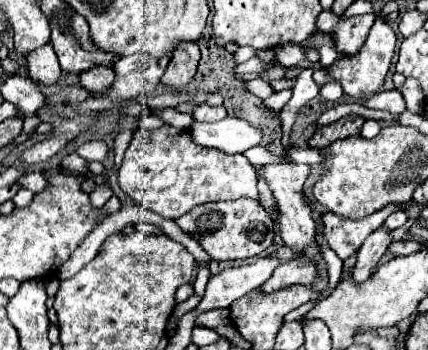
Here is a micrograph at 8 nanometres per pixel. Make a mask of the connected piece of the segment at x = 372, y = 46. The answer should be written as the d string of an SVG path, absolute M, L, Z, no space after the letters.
M377 18L365 38L365 44L361 46L361 50L357 54L341 54L331 66L323 66L323 68L315 70L313 80L317 86L325 86L331 80L339 82L343 88L343 94L349 98L355 98L355 100L369 98L383 86L383 80L385 80L391 60L393 60L393 50L395 50L395 32L387 24L387 20Z

